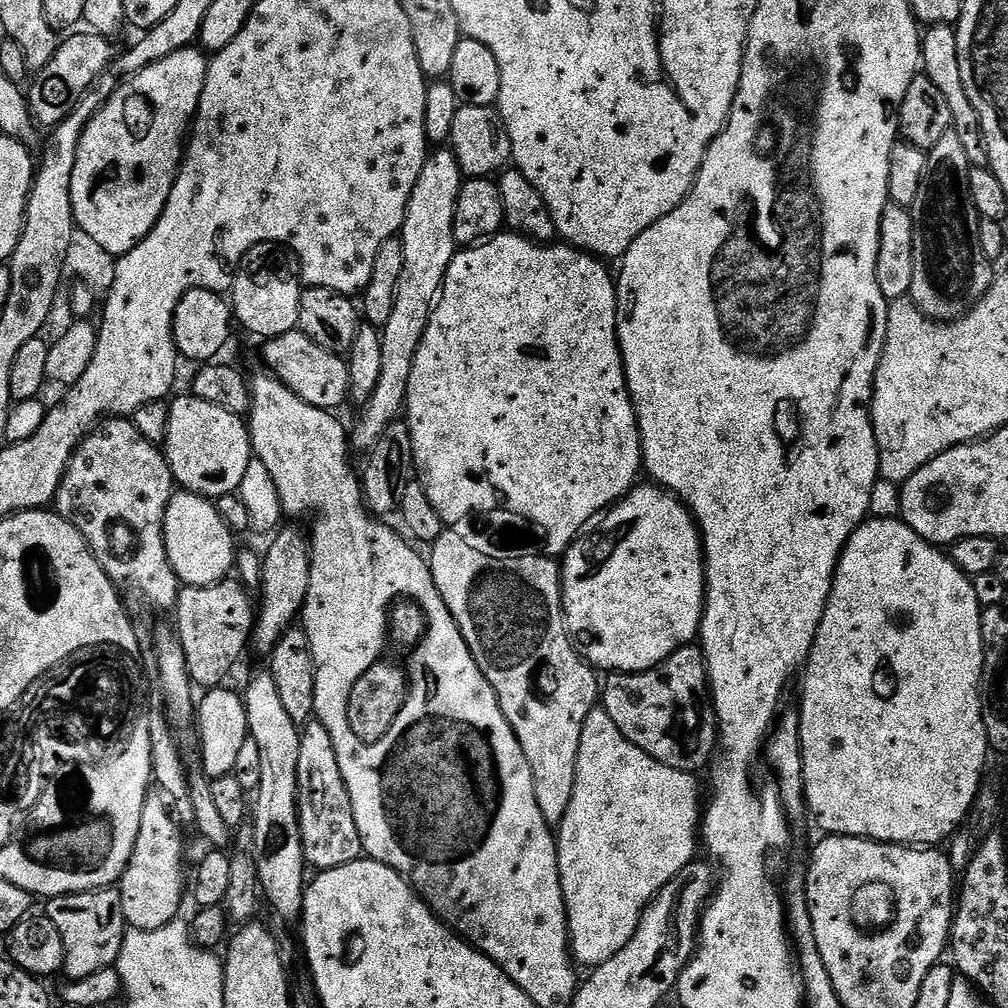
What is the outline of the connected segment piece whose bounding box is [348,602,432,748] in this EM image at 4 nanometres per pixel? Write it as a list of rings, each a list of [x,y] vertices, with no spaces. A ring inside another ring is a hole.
[[[397,602],[392,605],[388,614],[388,642],[386,645],[389,653],[397,656],[396,664],[391,664],[388,658],[381,659],[375,664],[354,686],[348,703],[348,717],[350,718],[350,730],[354,730],[354,738],[364,744],[364,748],[376,748],[376,744],[384,744],[388,736],[392,736],[392,728],[400,724],[400,716],[404,716],[408,686],[415,686],[416,680],[412,680],[409,670],[412,664],[408,661],[416,657],[418,646],[428,636],[432,628],[432,619],[428,617],[428,608],[424,604],[405,606]]]

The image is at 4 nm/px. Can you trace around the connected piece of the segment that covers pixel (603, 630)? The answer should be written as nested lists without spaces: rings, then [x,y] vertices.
[[[637,483],[631,492],[627,492],[624,497],[607,509],[599,517],[595,527],[581,532],[562,557],[564,621],[568,627],[568,635],[571,636],[572,642],[576,645],[580,655],[593,668],[597,670],[605,668],[605,673],[608,674],[645,672],[651,668],[656,668],[663,660],[670,658],[670,654],[674,654],[680,648],[685,648],[687,644],[693,643],[699,637],[700,623],[704,617],[704,541],[700,539],[700,529],[696,527],[696,520],[688,511],[687,504],[680,497],[673,496],[667,488],[659,487],[655,483],[644,483]]]

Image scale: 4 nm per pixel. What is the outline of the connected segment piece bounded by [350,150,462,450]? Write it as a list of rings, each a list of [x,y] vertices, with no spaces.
[[[436,150],[428,157],[422,166],[422,174],[418,174],[418,182],[410,194],[408,213],[404,219],[404,227],[399,233],[402,251],[406,254],[406,262],[402,262],[402,278],[398,282],[398,294],[394,302],[394,310],[390,314],[390,322],[381,331],[382,338],[382,374],[378,377],[378,386],[374,394],[359,409],[360,417],[356,425],[350,428],[350,444],[353,449],[364,448],[371,450],[386,434],[389,426],[401,419],[408,403],[408,387],[410,386],[410,370],[414,370],[414,358],[418,354],[418,346],[426,334],[426,326],[432,317],[432,310],[440,298],[440,291],[444,288],[444,279],[448,273],[450,262],[458,251],[454,238],[454,210],[458,202],[458,194],[462,183],[462,173],[458,166],[458,158],[450,150]]]

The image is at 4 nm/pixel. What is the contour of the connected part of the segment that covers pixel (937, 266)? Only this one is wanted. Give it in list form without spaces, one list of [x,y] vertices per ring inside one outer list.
[[[951,130],[946,134],[942,134],[942,138],[938,138],[938,142],[934,142],[934,146],[927,149],[927,153],[926,174],[922,174],[922,186],[918,186],[918,198],[914,198],[910,209],[912,221],[914,222],[914,282],[912,283],[910,299],[915,304],[916,309],[922,315],[928,317],[929,320],[951,322],[967,314],[988,293],[994,279],[994,271],[992,272],[994,264],[993,261],[986,258],[986,254],[982,254],[982,246],[980,245],[981,218],[978,210],[974,206],[974,198],[970,198],[970,174],[972,173],[973,167],[966,158],[966,149],[962,147],[962,142],[959,140],[958,134]]]

